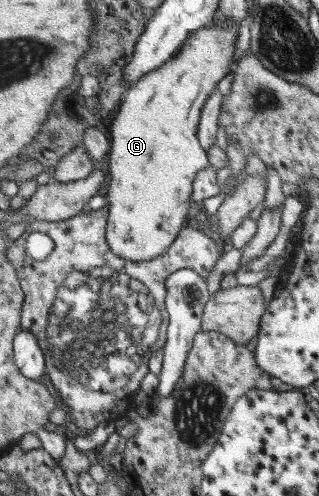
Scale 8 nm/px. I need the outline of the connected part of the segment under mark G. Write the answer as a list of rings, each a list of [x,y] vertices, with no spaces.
[[[214,20],[209,28],[197,30],[193,36],[189,36],[177,56],[173,56],[161,68],[144,75],[124,95],[112,122],[112,149],[107,164],[111,179],[105,196],[109,204],[109,246],[117,256],[133,262],[155,260],[168,252],[185,226],[194,201],[195,178],[201,170],[210,167],[207,152],[200,141],[200,118],[217,84],[230,71],[238,28],[239,24],[235,22],[221,26]]]

